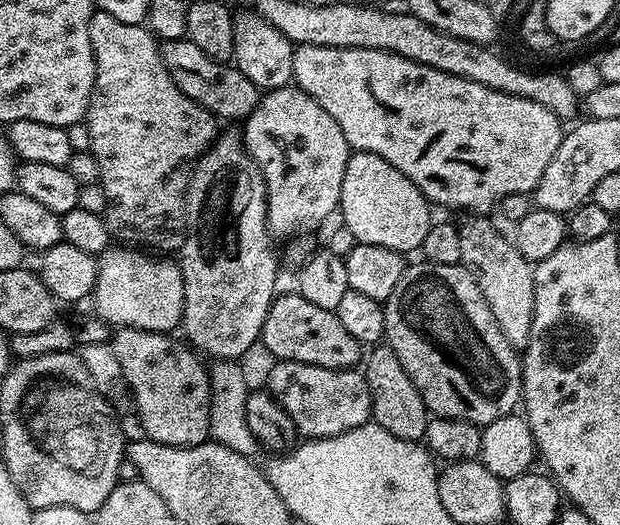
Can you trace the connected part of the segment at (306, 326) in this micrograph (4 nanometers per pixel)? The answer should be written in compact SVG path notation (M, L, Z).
M297 294L275 295L262 327L260 344L274 355L275 361L291 360L325 368L354 368L357 360L361 361L364 356L363 345L344 330L337 311L312 306L308 298Z

